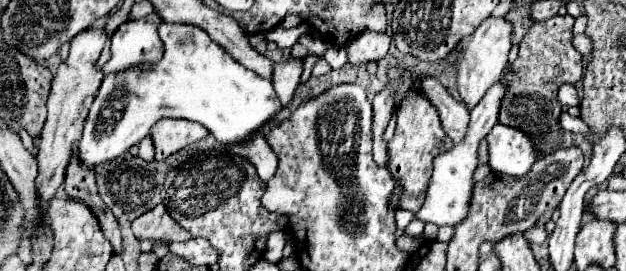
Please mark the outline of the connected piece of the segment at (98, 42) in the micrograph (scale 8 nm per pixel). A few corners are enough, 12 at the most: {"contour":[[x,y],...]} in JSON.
{"contour":[[104,29],[70,41],[42,127],[36,185],[44,203],[64,181],[94,95]]}

